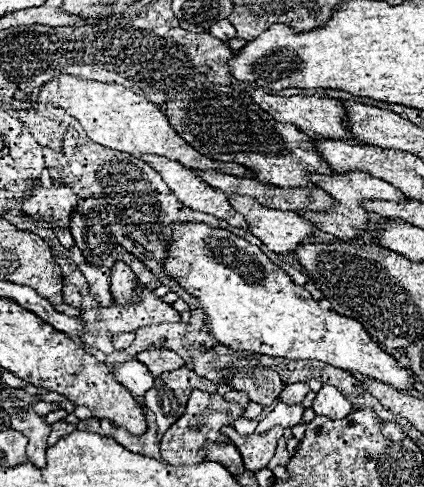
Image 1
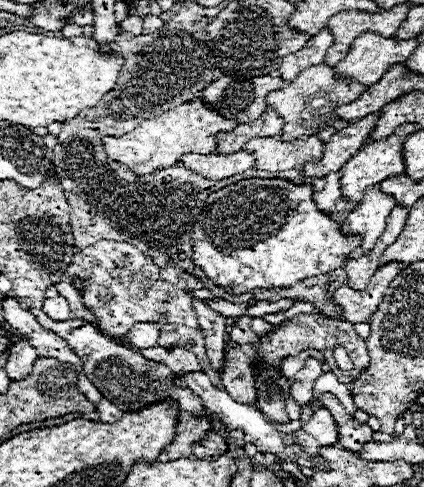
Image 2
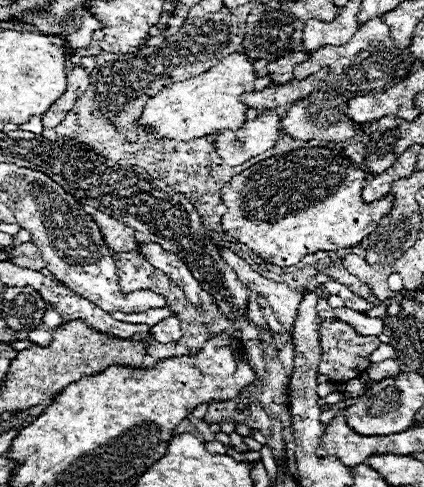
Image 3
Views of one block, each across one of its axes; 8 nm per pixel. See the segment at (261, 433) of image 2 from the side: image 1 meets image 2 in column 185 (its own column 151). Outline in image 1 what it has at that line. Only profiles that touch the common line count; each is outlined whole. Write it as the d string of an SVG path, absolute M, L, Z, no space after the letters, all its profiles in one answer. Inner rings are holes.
M136 358L120 362L114 366L114 374L118 378L118 382L128 388L130 394L134 396L144 396L146 390L150 390L154 386L154 376L150 374L150 370L138 362Z

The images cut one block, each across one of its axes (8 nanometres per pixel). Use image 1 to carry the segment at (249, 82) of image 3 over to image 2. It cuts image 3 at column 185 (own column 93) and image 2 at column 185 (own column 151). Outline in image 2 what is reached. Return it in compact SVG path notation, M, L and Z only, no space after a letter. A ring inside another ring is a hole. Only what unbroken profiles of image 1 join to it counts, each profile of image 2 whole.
M192 100L184 102L160 116L154 116L150 120L144 120L138 124L132 132L124 136L106 136L102 138L104 150L108 158L124 162L138 174L150 174L156 168L172 166L180 160L182 154L212 154L216 150L216 132L228 132L238 126L236 120L228 120L220 116L216 110L212 110L206 102L202 100Z

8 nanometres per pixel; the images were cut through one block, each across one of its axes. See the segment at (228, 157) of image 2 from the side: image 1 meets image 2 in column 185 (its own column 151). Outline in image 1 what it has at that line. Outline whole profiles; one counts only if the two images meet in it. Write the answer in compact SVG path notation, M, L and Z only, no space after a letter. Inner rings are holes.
M144 154L142 160L162 174L164 182L168 182L168 186L180 198L180 202L184 202L184 206L212 214L220 220L226 220L230 226L248 232L244 218L230 206L228 196L206 184L200 176L194 176L194 170L168 158L156 158L156 154Z

